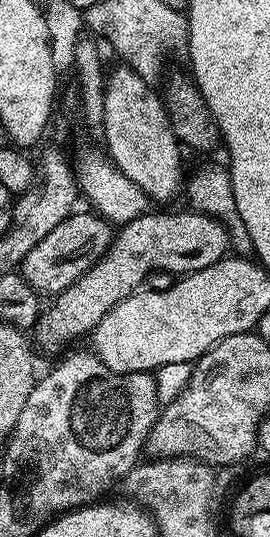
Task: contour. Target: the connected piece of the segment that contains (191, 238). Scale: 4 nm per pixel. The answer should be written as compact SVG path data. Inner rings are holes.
M184 208L178 214L150 212L124 223L116 231L109 251L94 262L86 274L79 276L71 288L52 299L37 319L36 345L49 354L60 355L68 342L92 335L93 330L127 296L137 293L146 285L145 277L152 270L166 270L172 276L194 274L230 253L229 232L225 223L210 214L202 214L192 208Z

